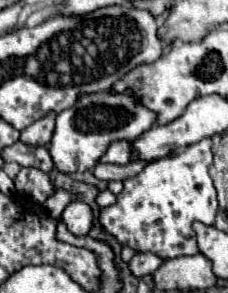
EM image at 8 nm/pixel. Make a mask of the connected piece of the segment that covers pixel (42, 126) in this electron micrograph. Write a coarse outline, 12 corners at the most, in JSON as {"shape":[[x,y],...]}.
{"shape":[[55,114],[21,130],[27,146],[47,146],[55,126]]}

